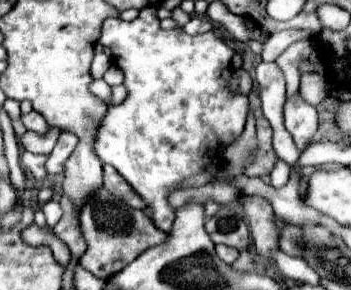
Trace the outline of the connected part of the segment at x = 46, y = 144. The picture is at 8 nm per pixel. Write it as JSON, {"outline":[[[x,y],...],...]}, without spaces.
{"outline":[[[51,128],[51,132],[47,132],[47,136],[39,136],[31,130],[27,130],[21,138],[19,138],[19,144],[23,150],[29,150],[33,154],[49,154],[59,138],[61,130],[59,128]]]}

